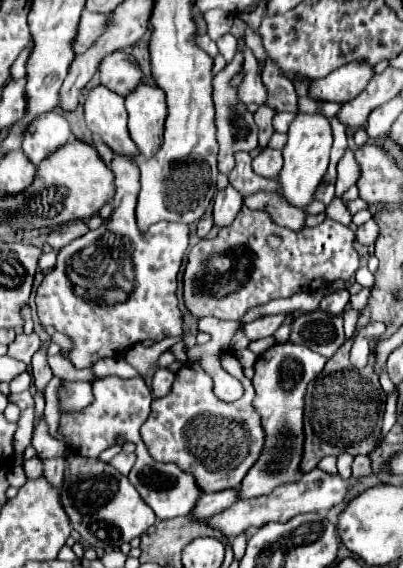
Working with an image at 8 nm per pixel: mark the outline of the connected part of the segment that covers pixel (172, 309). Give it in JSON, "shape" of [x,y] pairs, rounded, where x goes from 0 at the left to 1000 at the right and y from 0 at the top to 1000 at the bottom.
{"shape":[[[283,273],[273,294],[288,308],[288,343],[278,354],[273,386],[258,389],[238,407],[218,407],[208,417],[194,417],[149,438],[139,470],[109,488],[89,512],[89,544],[104,572],[134,572],[139,583],[164,586],[184,600],[184,614],[169,629],[194,650],[223,646],[263,629],[298,629],[342,600],[402,600],[452,586],[452,551],[437,526],[437,484],[469,433],[469,401],[449,393],[397,389],[382,393],[362,414],[352,414],[333,379],[337,347],[347,336],[342,287],[333,276]]]}

